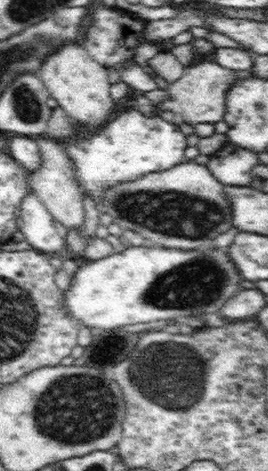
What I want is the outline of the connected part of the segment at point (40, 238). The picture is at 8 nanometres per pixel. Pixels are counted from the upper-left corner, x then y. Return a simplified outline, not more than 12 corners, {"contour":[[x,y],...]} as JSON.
{"contour":[[33,190],[21,199],[20,231],[33,249],[61,251],[64,236]]}

